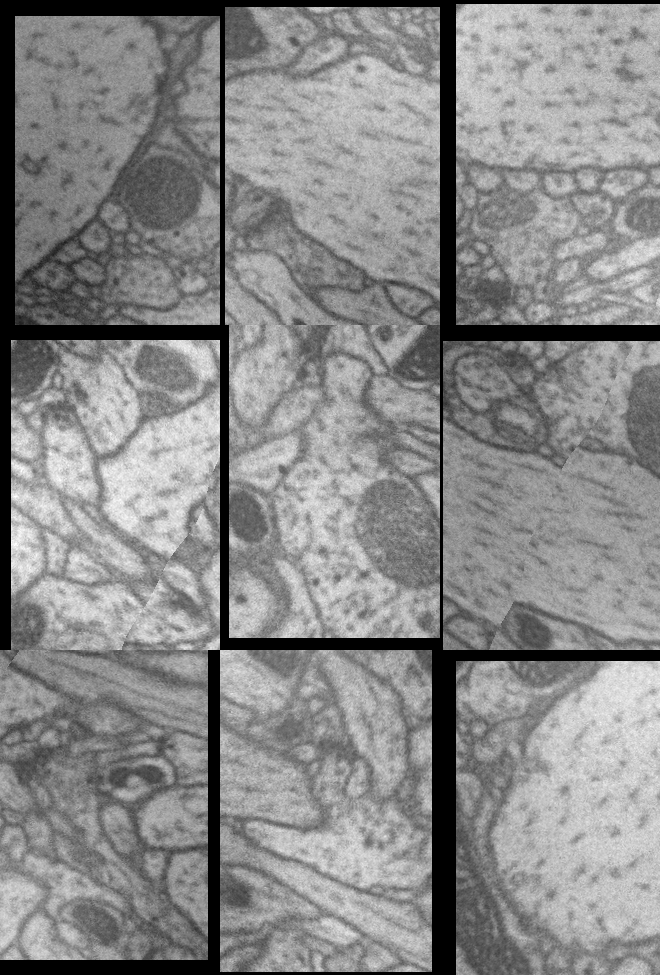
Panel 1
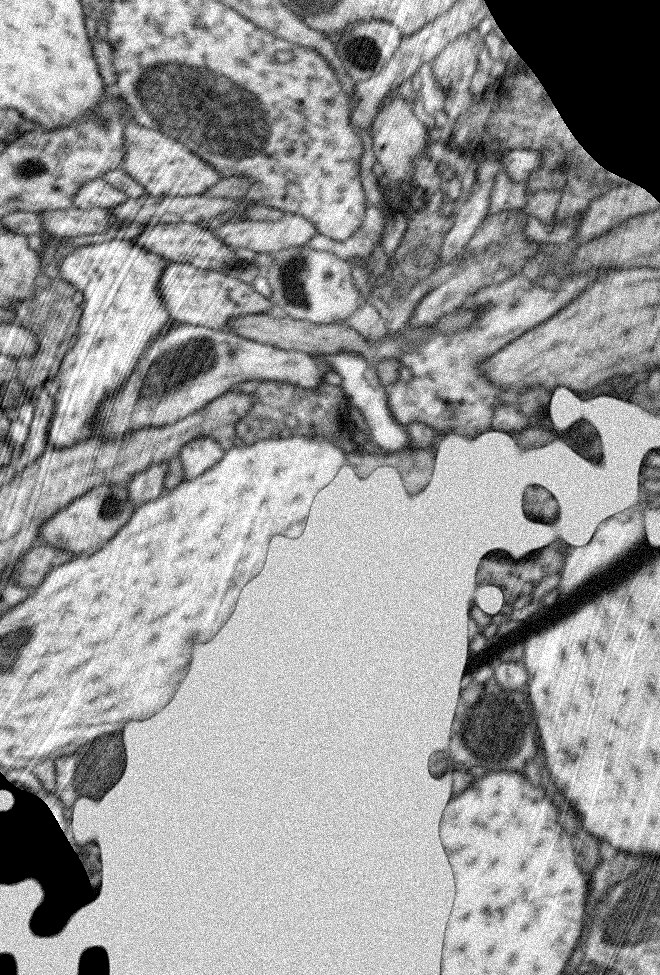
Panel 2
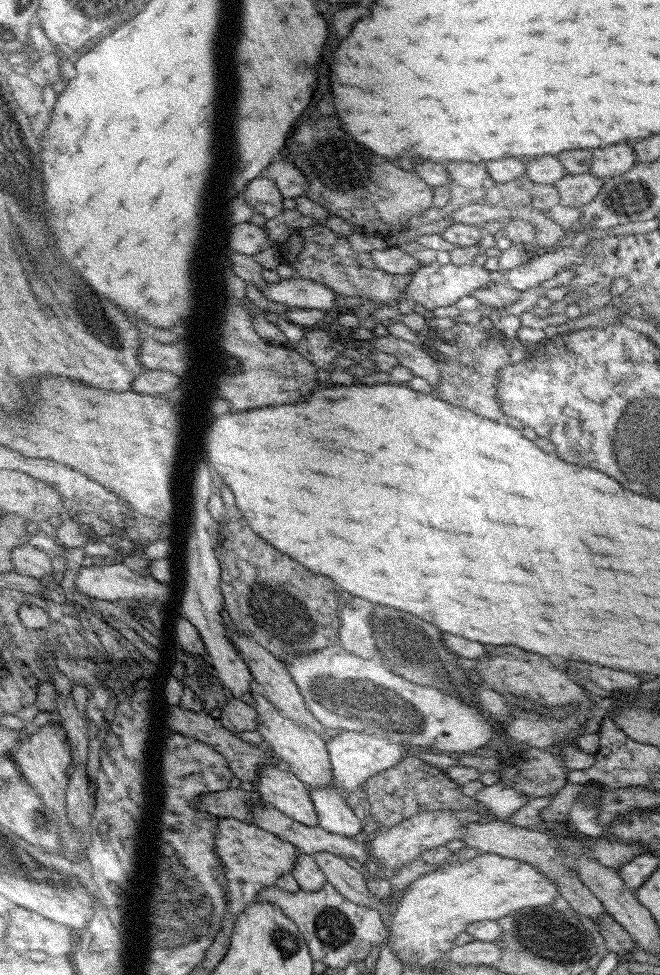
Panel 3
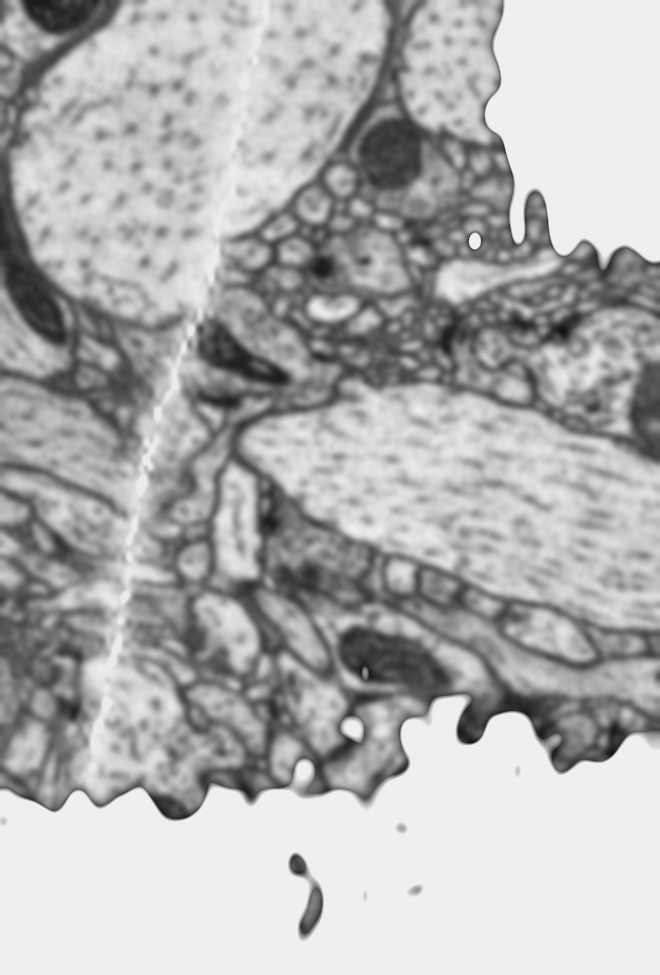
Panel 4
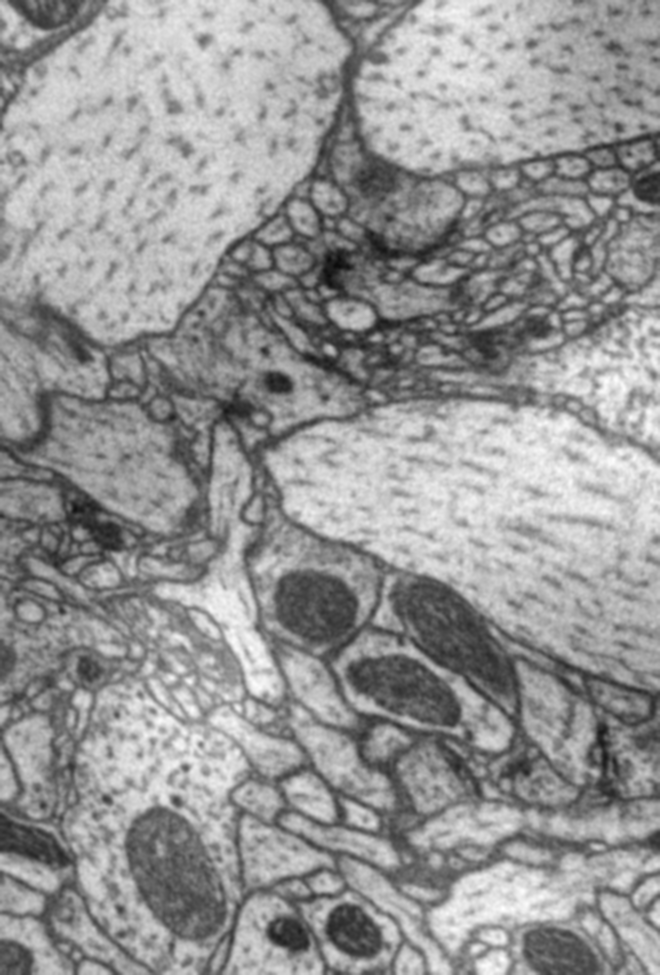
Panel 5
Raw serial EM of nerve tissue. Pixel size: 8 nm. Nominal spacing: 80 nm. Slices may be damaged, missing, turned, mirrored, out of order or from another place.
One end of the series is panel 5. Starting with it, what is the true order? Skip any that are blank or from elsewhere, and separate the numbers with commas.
5, 3, 4, 2, 1

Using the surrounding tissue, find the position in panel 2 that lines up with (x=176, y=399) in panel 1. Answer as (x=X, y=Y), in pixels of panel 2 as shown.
(x=156, y=354)

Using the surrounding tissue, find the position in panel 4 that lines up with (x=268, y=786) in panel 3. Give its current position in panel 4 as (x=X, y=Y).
(x=285, y=764)

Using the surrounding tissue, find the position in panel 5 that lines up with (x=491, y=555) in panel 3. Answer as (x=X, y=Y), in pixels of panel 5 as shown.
(x=520, y=541)

